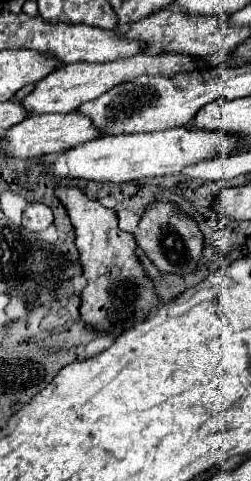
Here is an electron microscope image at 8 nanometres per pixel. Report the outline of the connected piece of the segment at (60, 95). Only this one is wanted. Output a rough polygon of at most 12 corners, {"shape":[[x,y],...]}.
{"shape":[[134,55],[62,65],[20,103],[72,113],[138,75],[194,71],[188,55]]}

